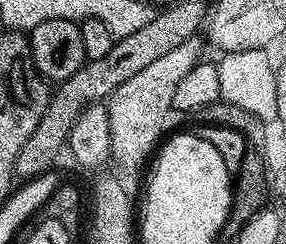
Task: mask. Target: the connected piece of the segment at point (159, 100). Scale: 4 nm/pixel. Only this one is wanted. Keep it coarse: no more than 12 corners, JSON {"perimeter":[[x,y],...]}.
{"perimeter":[[199,34],[108,96],[112,159],[132,171],[157,150]]}

